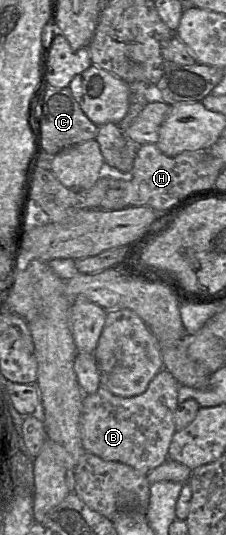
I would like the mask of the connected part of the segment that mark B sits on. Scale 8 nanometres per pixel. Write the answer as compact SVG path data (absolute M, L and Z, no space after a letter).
M162 369L149 383L146 391L133 397L120 397L105 387L83 400L81 437L86 452L105 461L133 467L147 475L168 460L168 450L176 433L174 413L181 385L167 370Z

